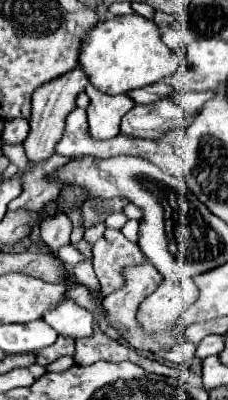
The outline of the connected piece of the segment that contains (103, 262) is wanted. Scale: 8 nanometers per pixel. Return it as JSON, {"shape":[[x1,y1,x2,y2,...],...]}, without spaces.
{"shape":[[105,229,103,237,93,245,93,267,101,283,103,297,121,287,121,269,145,261,137,243,131,243,117,229]]}

